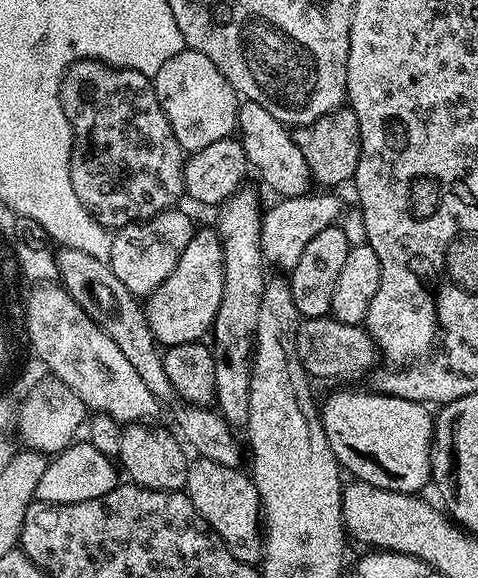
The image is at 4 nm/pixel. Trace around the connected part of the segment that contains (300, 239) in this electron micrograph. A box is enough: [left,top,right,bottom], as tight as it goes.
[260,193,344,269]

